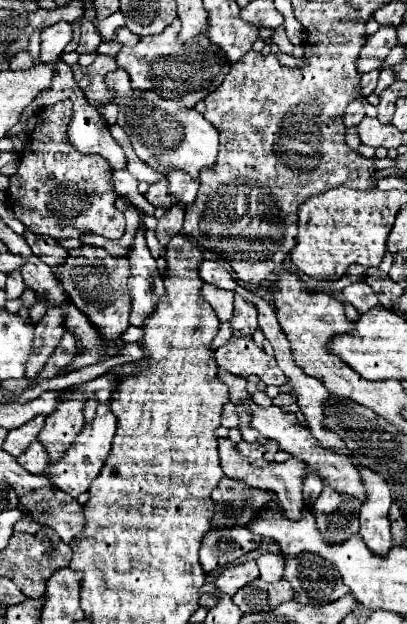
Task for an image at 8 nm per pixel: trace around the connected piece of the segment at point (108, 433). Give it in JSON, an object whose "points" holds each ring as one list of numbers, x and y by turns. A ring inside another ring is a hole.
{"points":[[99,405,95,421,83,425,83,431,75,437,75,443,63,453,61,465,47,465,43,469,43,475,47,475,53,485,65,493,69,493,73,499,77,499,81,493,89,489,89,483,99,475,99,469,103,467,103,461,107,459,107,453,111,451,111,441,115,435,115,415,107,405]]}

